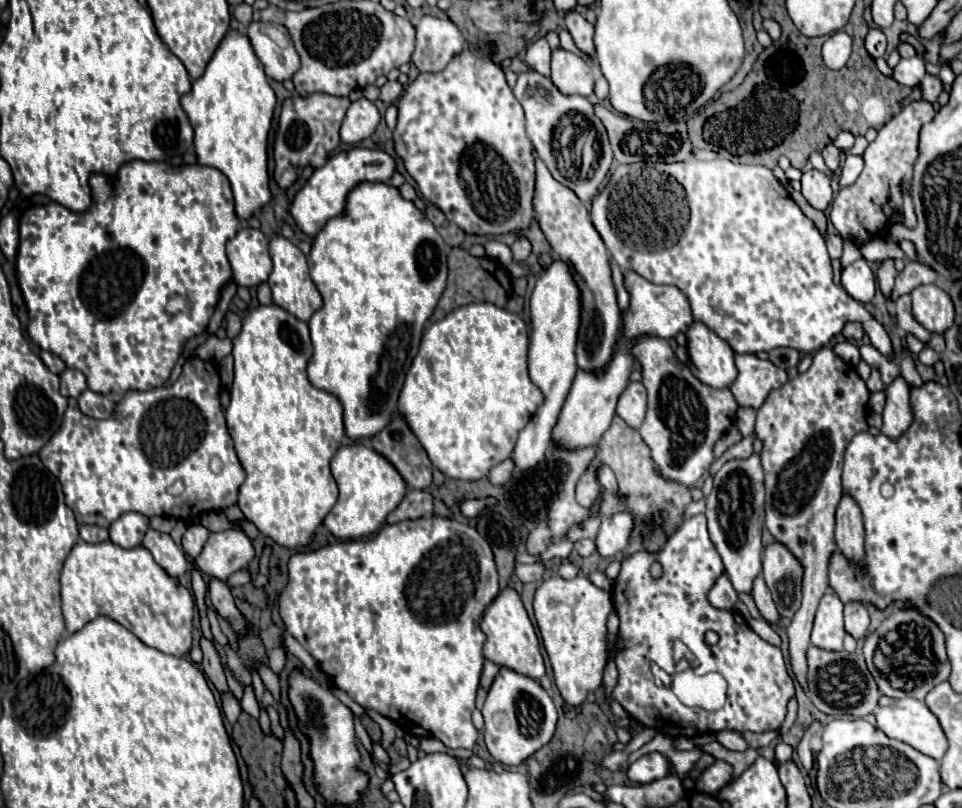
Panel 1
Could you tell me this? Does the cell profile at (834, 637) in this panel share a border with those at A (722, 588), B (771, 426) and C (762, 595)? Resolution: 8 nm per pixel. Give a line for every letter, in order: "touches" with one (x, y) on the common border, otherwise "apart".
A: apart
B: touches (814, 617)
C: apart

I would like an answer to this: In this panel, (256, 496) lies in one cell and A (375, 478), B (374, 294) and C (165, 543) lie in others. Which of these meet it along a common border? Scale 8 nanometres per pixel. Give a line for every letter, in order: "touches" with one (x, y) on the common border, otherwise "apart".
A: touches (334, 482)
B: touches (322, 388)
C: apart

